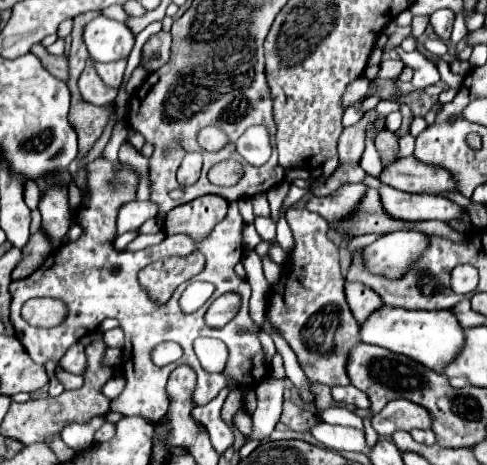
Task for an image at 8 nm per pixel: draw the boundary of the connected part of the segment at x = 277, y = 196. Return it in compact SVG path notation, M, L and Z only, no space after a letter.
M281 182L279 186L273 186L269 192L267 192L267 200L269 200L269 206L271 206L271 218L277 222L279 218L279 210L281 210L281 204L283 204L283 198L289 190L289 182Z

